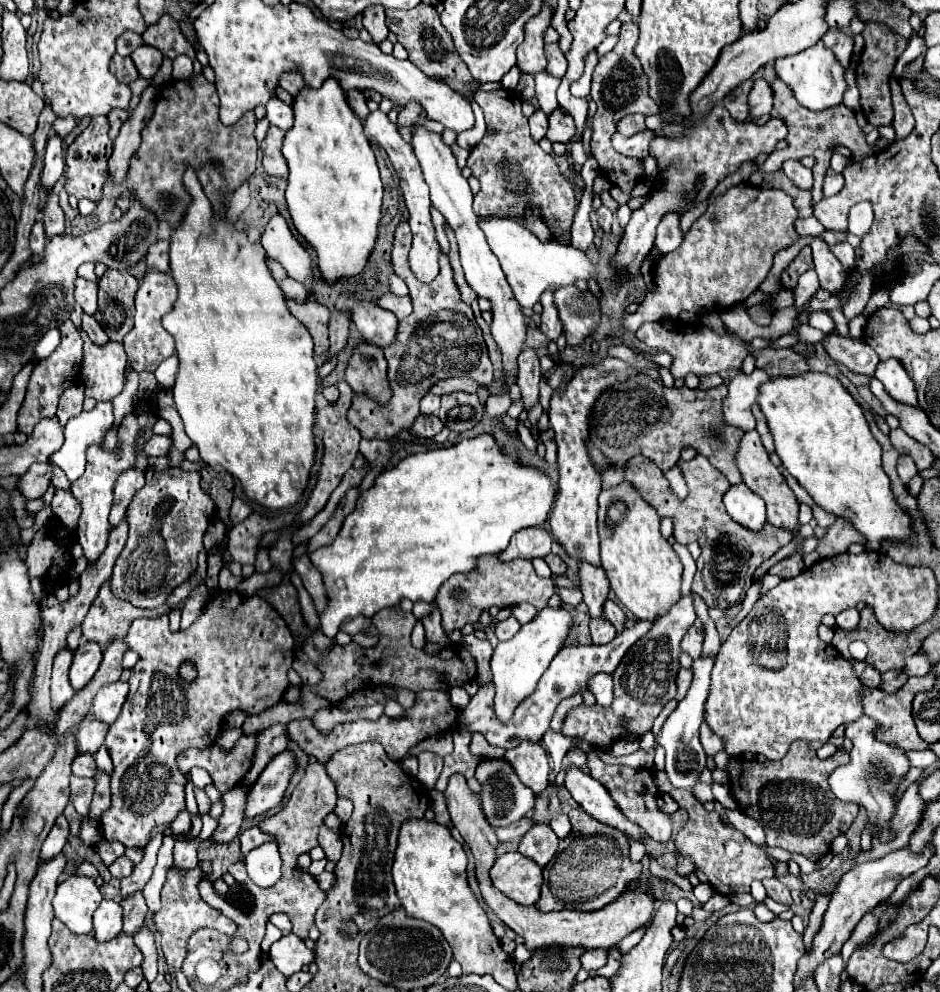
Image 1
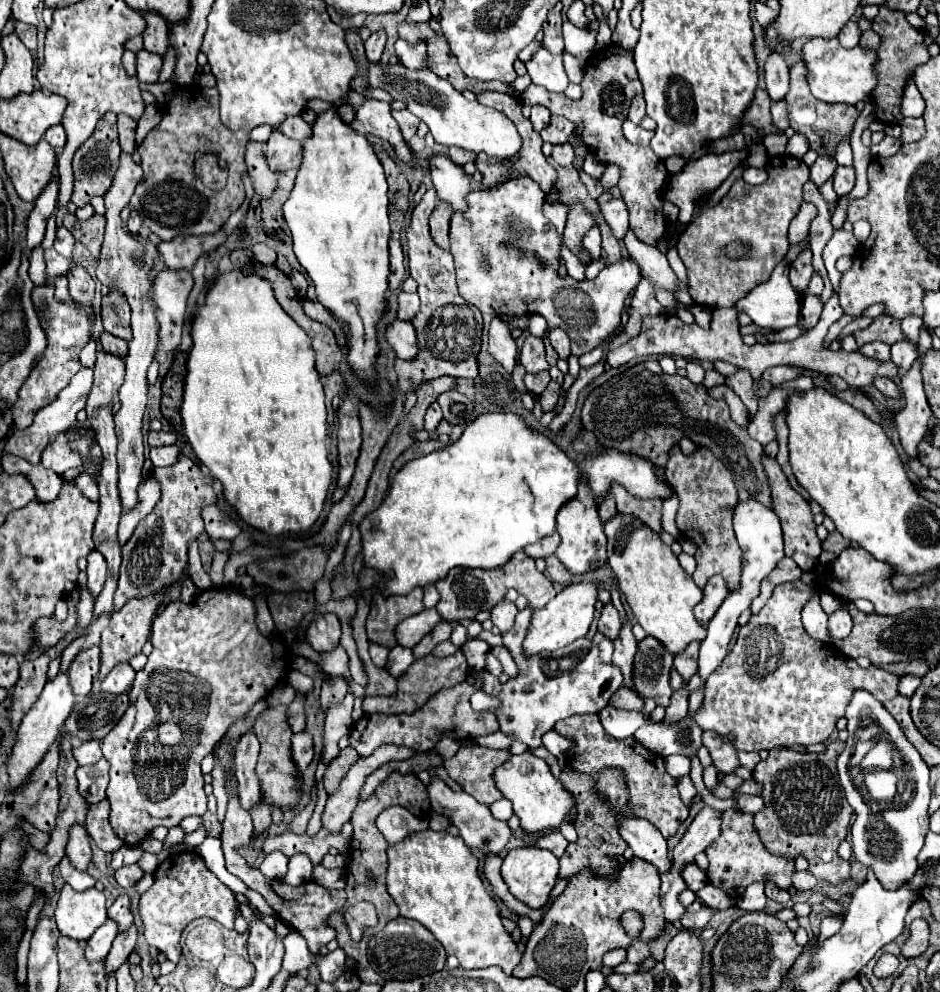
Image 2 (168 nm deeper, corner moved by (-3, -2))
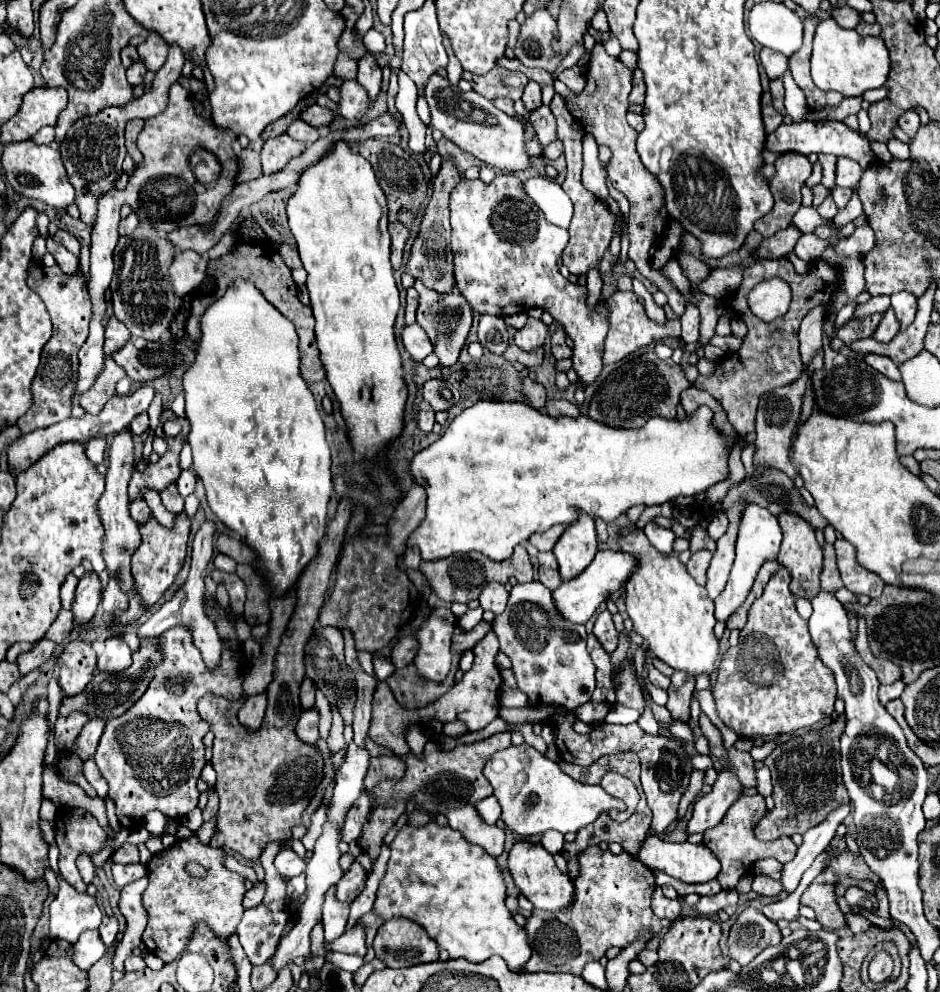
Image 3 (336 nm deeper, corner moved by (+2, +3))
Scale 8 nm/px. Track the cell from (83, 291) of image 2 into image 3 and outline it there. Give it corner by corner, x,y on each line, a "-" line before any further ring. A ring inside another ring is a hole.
51,237
47,239
47,251
55,257
57,265
59,265
65,273
75,273
75,269
79,269
79,257
75,257
73,253
69,253
63,245
55,243

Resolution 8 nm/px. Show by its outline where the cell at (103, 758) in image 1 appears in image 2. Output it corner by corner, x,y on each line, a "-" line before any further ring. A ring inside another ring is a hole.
102,758
100,762
96,762
92,766
84,766
84,768
76,770
78,790
80,790
80,794
84,794
84,798
90,804
100,802
102,798
106,798
108,770
110,770
110,764
108,764
106,758

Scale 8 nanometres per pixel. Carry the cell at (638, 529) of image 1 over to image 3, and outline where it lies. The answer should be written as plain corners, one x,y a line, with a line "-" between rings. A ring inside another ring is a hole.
633,525
621,531
619,547
623,551
635,553
635,557
639,559
639,567
625,585
625,595
633,629
643,637
647,649
675,671
683,671
693,677
701,673
711,675
719,657
719,641
713,633
715,605
709,599
705,587
693,581
675,553
661,555
647,541
645,533
635,529

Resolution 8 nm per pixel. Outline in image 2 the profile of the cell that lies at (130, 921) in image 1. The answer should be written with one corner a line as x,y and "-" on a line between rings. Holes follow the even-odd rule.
134,924
126,932
116,936
116,940
112,942
112,950
108,954
108,970
106,970
106,974
128,960
128,956
132,954
132,950
136,946
136,940
138,940
138,930
136,930

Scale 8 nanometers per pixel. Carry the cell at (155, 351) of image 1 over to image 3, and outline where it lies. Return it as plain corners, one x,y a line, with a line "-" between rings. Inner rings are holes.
181,251
175,257
175,261
171,265
171,281
173,281
173,289
179,297
187,295
189,291
193,291
195,287
201,285
201,281
205,279
207,263
209,263
209,259
205,259
203,255
195,253
195,251

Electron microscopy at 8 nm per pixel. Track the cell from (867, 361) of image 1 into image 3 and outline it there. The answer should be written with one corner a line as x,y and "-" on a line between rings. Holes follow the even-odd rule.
889,307
889,317
883,317
877,331
873,333
873,339
879,339
879,341
887,343
887,341
891,341
891,337
895,337
895,333
899,333
899,327
901,325
899,325
899,319
897,319
893,307

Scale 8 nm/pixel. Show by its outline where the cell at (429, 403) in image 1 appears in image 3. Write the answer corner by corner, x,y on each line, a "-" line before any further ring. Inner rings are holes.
427,401
419,403
419,413
417,413
417,425
423,433
431,433
433,431
433,423
435,423
435,411
431,409
431,405
427,405

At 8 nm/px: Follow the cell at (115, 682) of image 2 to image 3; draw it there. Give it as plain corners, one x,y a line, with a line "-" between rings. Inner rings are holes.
123,637
105,639
105,651
97,657
97,667
101,671
123,671
131,665
131,649

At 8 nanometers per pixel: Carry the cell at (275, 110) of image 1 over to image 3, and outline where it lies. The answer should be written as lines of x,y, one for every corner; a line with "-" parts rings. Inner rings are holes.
295,119
289,129
287,129
287,135
289,137
295,137
297,141
303,141
303,143
315,143
319,139
319,131
311,125
307,125
305,121
299,121

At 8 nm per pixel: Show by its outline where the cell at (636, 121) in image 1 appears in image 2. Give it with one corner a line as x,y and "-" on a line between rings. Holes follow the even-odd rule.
636,96
636,98
632,100
630,112
628,112
628,120
634,122
634,124
640,124
644,116
646,116
646,104
644,104
644,98
642,98
642,96

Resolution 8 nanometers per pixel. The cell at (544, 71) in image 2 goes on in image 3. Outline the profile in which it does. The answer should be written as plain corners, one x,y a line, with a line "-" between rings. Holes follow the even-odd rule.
535,9
519,29
515,57
527,67
541,67
553,73
561,61
551,53
551,41
555,37
555,19
551,13
547,9

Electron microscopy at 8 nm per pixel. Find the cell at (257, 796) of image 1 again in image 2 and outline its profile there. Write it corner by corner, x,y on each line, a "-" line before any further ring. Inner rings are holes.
300,732
292,736
292,762
298,770
298,774
302,774
308,764
312,762
314,750
312,750
312,736
308,732

